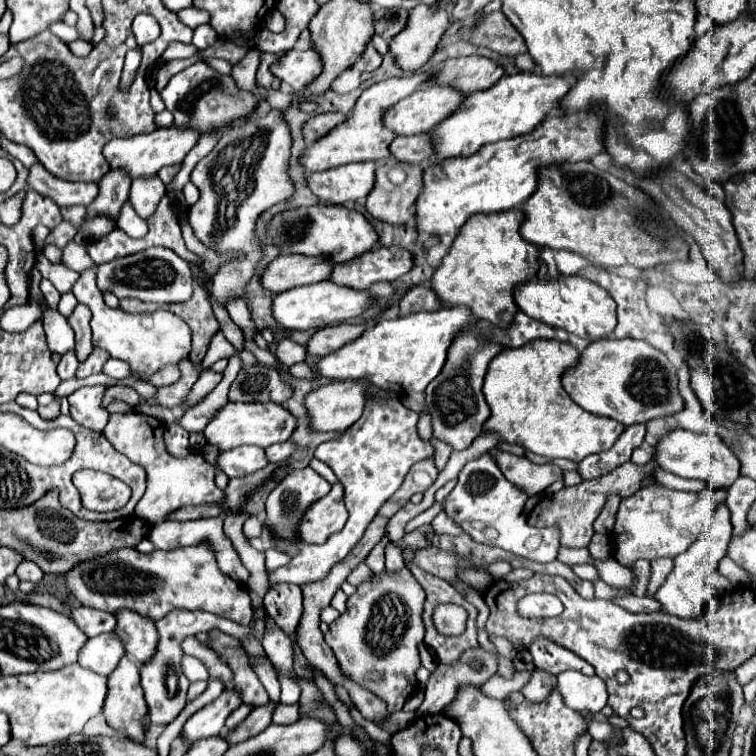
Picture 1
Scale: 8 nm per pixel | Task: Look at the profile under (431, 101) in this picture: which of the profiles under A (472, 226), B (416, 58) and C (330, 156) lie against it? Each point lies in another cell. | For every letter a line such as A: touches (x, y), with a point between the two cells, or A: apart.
A: apart
B: apart
C: touches (396, 103)

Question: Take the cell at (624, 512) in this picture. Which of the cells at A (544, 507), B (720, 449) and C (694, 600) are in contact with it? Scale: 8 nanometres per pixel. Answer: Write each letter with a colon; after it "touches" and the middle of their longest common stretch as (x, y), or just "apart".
A: touches (631, 494)
B: touches (717, 488)
C: touches (686, 549)

